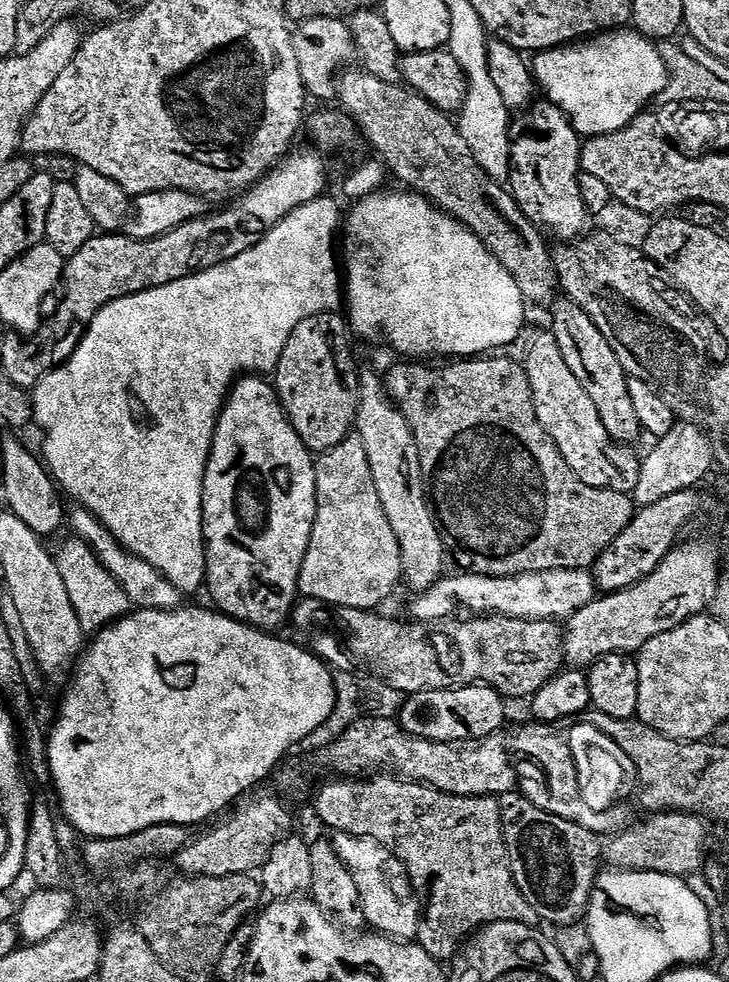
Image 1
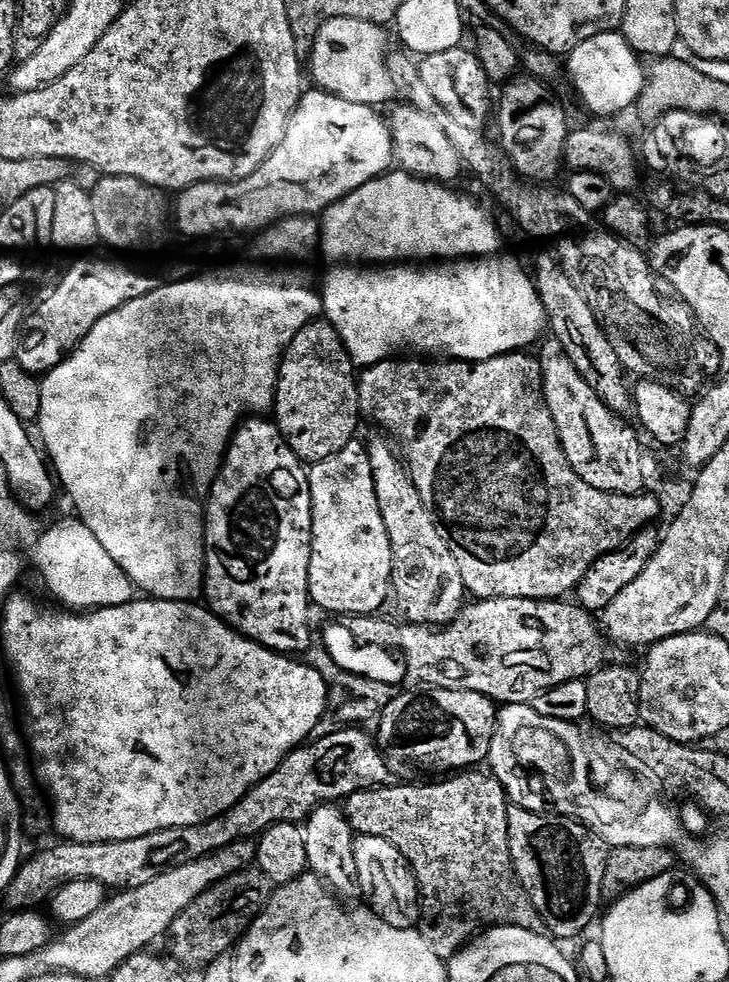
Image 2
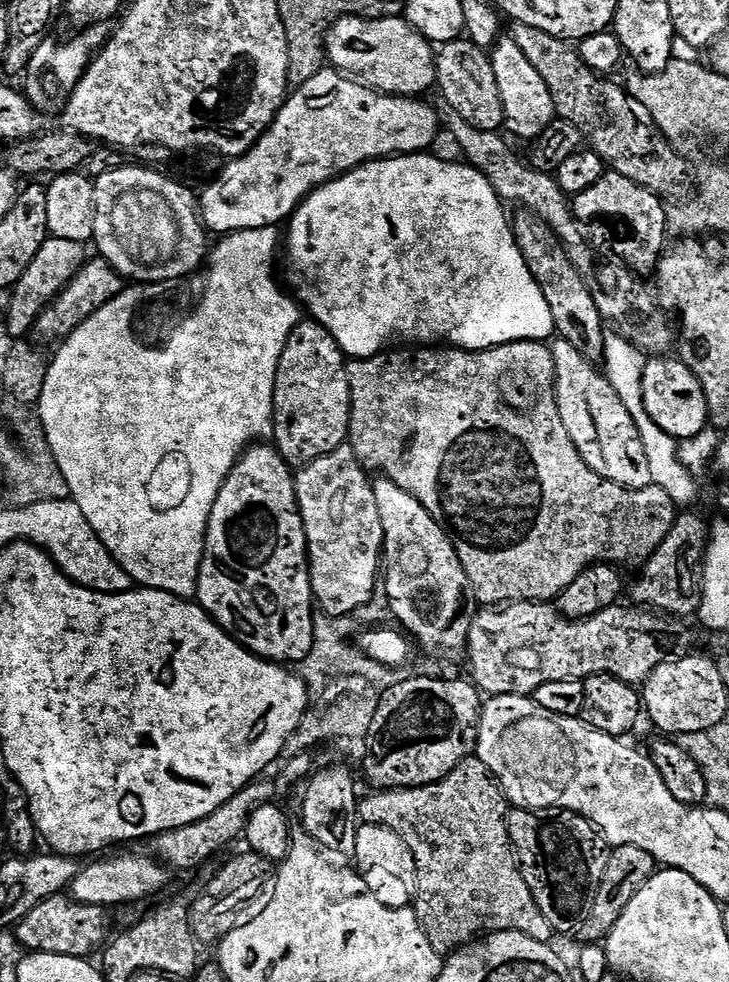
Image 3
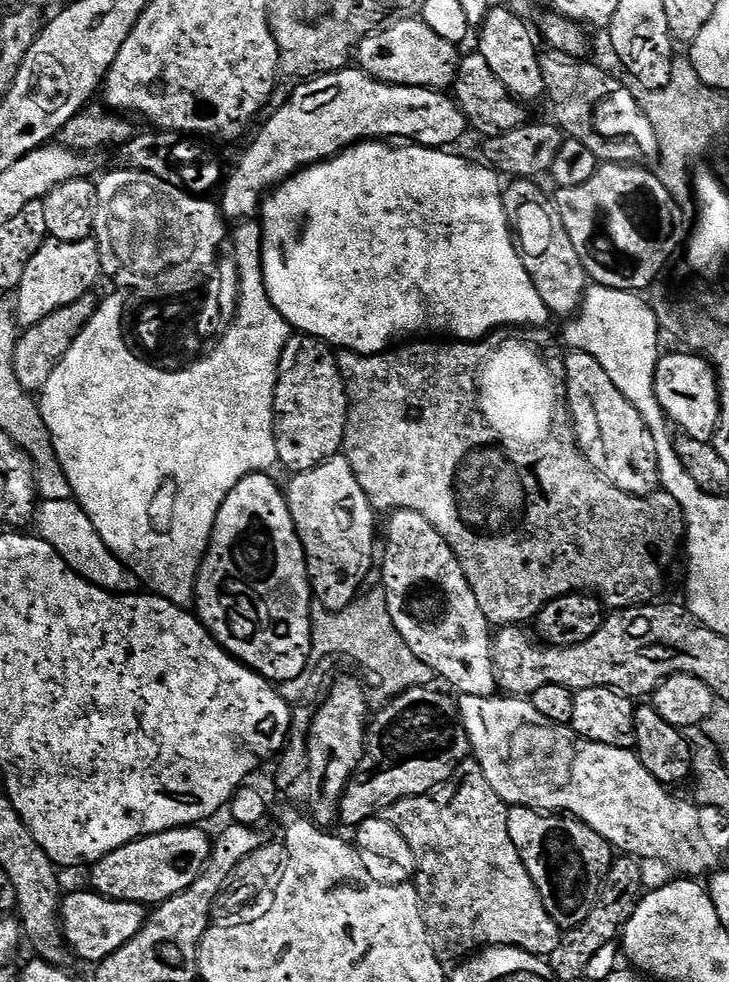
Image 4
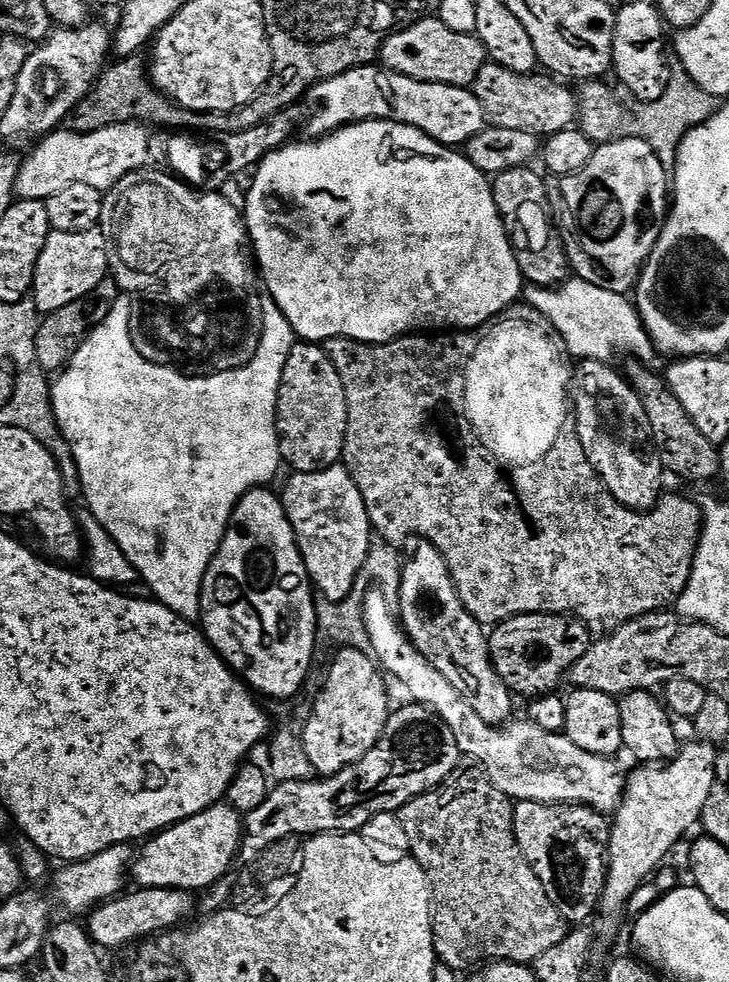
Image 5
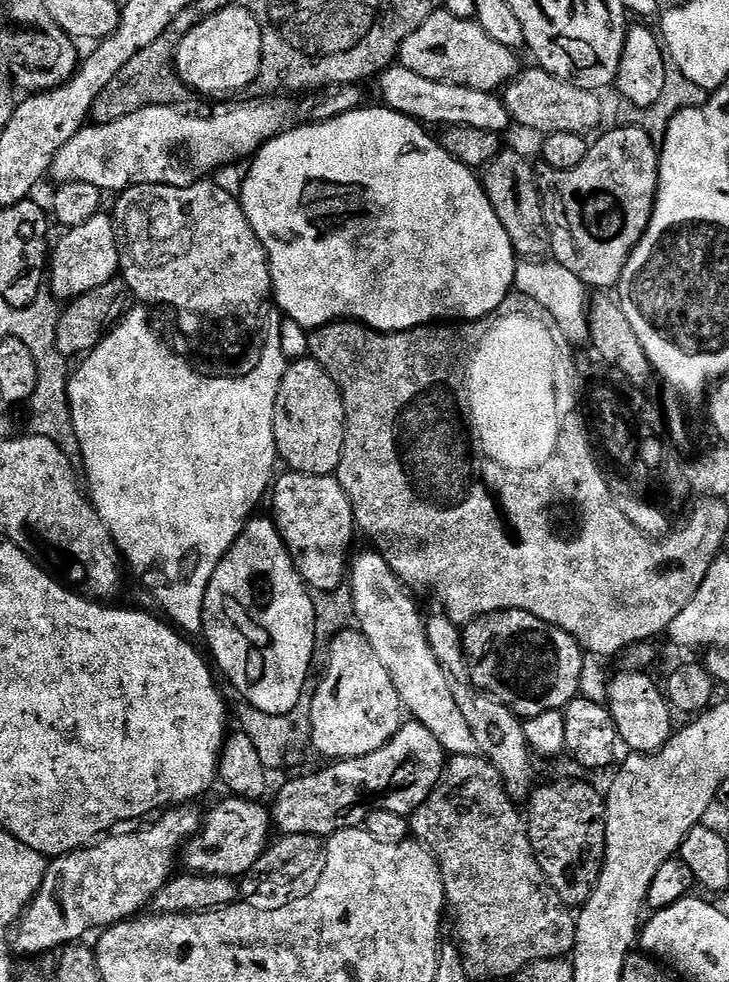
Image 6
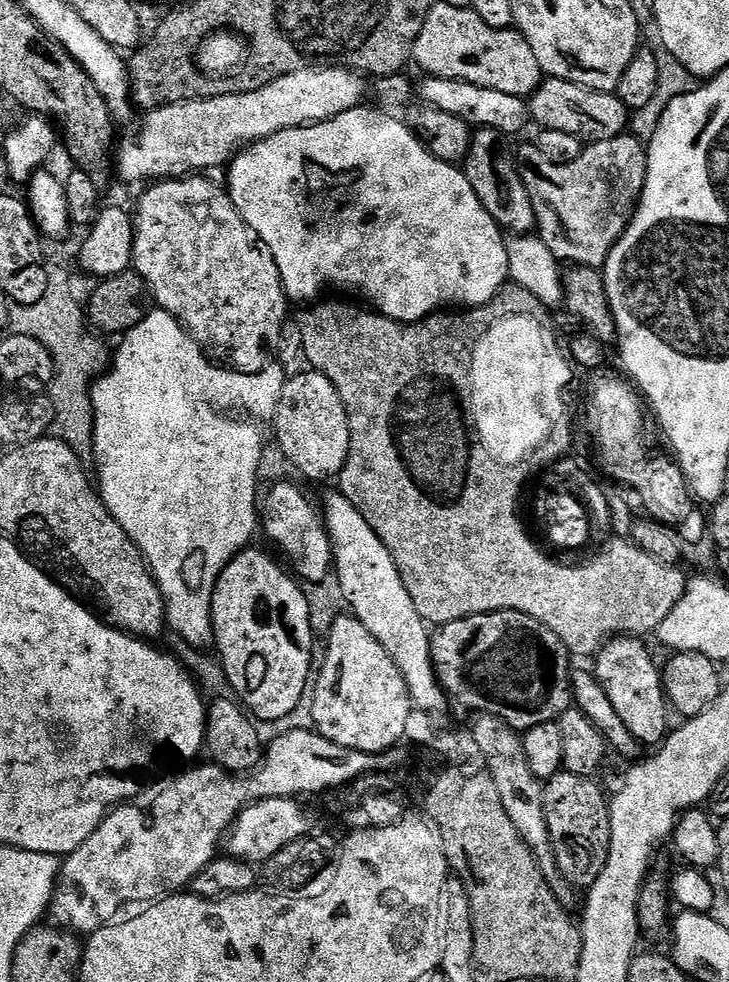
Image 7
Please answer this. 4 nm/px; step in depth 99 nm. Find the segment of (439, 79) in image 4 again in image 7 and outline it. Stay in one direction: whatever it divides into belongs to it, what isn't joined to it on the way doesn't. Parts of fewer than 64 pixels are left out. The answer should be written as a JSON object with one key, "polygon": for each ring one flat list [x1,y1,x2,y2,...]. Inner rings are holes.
{"polygon":[[437,2,429,10,426,22,414,42,412,60,429,77,461,80,474,86,482,86,486,90,498,90,501,94,514,94,525,98,532,97,546,79,543,70,538,66,538,58,534,58,534,50,530,50,530,42,526,42,526,38,515,27,486,26,486,22,482,22,482,18,478,18,478,14,472,11,471,7,459,8,446,2]]}

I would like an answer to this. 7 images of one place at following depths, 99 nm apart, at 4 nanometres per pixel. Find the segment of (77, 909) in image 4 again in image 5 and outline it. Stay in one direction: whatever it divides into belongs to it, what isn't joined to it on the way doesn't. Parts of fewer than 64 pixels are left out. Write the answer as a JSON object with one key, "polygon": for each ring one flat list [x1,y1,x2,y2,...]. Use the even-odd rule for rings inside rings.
{"polygon":[[136,888,125,891,92,909,86,916,88,937,97,948,124,948,135,940,144,940,155,932,168,932,194,912,193,893,178,888]]}

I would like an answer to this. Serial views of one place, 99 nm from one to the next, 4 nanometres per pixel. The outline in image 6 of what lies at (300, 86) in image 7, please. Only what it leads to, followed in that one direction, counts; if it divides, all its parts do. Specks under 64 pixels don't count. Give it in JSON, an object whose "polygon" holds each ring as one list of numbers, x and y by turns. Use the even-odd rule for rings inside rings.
{"polygon":[[277,94,262,100,244,98,241,104,216,102,205,116,183,112,183,107,174,104,155,104,134,114,126,114,126,118,118,118,118,122,93,123,74,134,74,138,58,150,50,176,56,179,57,185,75,180,90,182,90,186,98,186,105,194,119,194,139,184,175,181,184,186,190,177,184,172,176,176,172,169,172,152,184,148,196,172,216,172,235,160,247,161,265,142,280,135,293,123,294,104,287,99,287,95]]}

